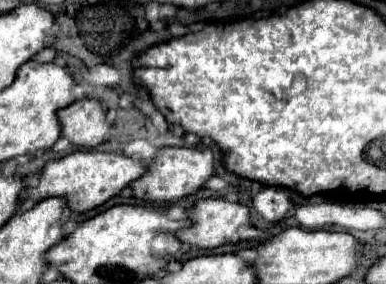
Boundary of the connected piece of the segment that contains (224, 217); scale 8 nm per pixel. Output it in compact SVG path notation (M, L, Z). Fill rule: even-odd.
M202 199L190 209L192 227L178 233L180 241L200 249L216 249L218 245L238 243L238 227L250 225L248 207L226 199Z

